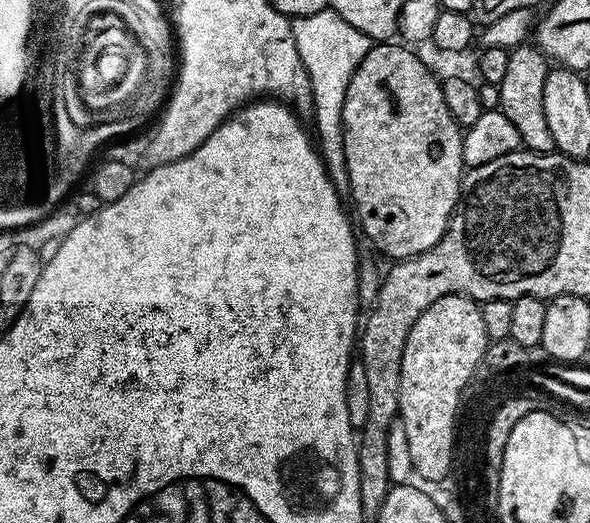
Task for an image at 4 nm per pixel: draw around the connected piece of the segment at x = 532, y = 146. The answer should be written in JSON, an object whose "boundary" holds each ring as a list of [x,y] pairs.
{"boundary":[[[525,43],[517,45],[510,52],[509,69],[506,71],[506,79],[500,84],[499,108],[514,123],[514,127],[520,136],[520,144],[525,150],[533,153],[550,153],[556,149],[554,136],[547,126],[546,112],[543,106],[543,88],[550,70],[549,58],[540,52],[539,48],[530,47]]]}

